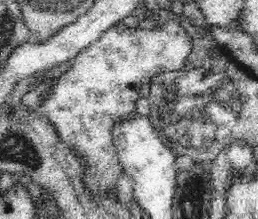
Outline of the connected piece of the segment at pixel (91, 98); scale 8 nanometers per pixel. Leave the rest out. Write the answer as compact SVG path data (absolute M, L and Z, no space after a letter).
M175 18L153 29L130 28L117 22L97 42L93 42L75 56L71 69L55 79L55 84L47 92L46 100L35 108L40 116L45 116L50 121L63 144L74 153L73 155L78 152L78 155L90 159L91 166L82 167L82 172L85 185L97 200L101 201L98 196L107 194L108 191L117 194L117 181L123 173L112 138L113 120L119 120L121 116L131 116L133 112L137 114L137 98L140 98L139 91L143 89L144 84L155 74L181 70L189 54L191 35L187 34L182 23L175 21Z

